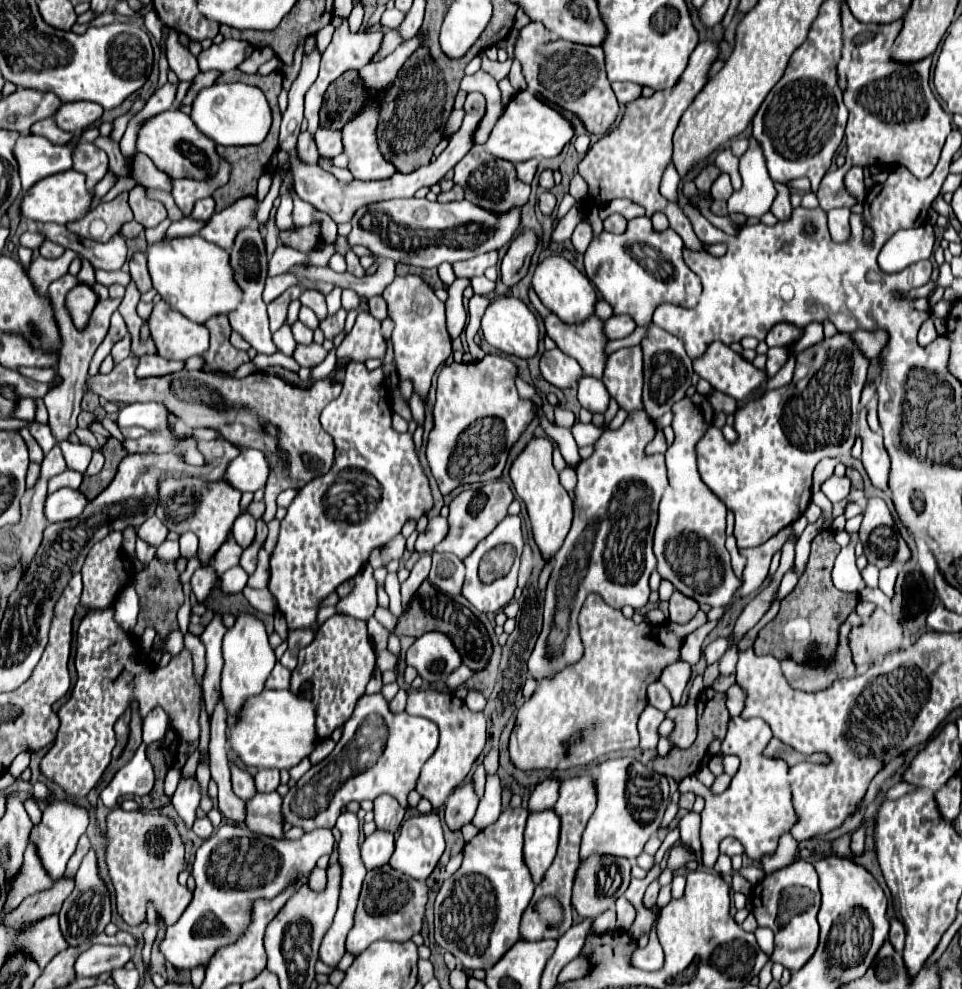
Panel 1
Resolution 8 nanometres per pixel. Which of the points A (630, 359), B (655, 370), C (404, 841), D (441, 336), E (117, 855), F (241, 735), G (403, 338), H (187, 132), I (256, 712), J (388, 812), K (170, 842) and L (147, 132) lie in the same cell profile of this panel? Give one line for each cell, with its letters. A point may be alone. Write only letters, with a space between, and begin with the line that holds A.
A
B
C
D G
E K
F I
H L
J

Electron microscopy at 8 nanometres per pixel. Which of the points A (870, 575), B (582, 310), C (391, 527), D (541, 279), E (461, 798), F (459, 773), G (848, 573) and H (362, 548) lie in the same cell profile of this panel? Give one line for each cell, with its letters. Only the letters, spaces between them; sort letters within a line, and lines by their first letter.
A
B D
C H
E
F
G

